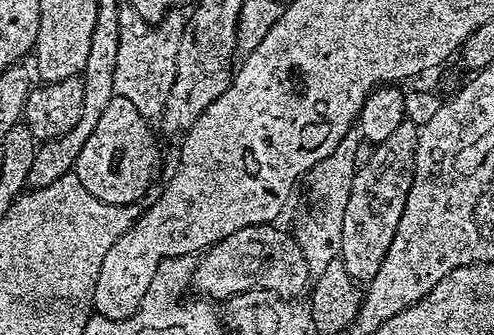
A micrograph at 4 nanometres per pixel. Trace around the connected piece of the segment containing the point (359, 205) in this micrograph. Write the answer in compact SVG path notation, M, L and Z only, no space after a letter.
M405 118L402 126L397 126L386 142L375 145L370 162L356 169L350 196L347 199L345 213L342 217L342 240L339 257L346 274L353 276L357 282L367 282L378 274L390 242L398 231L398 222L402 222L402 210L406 210L406 198L414 182L416 165L416 147L420 130L417 121Z

